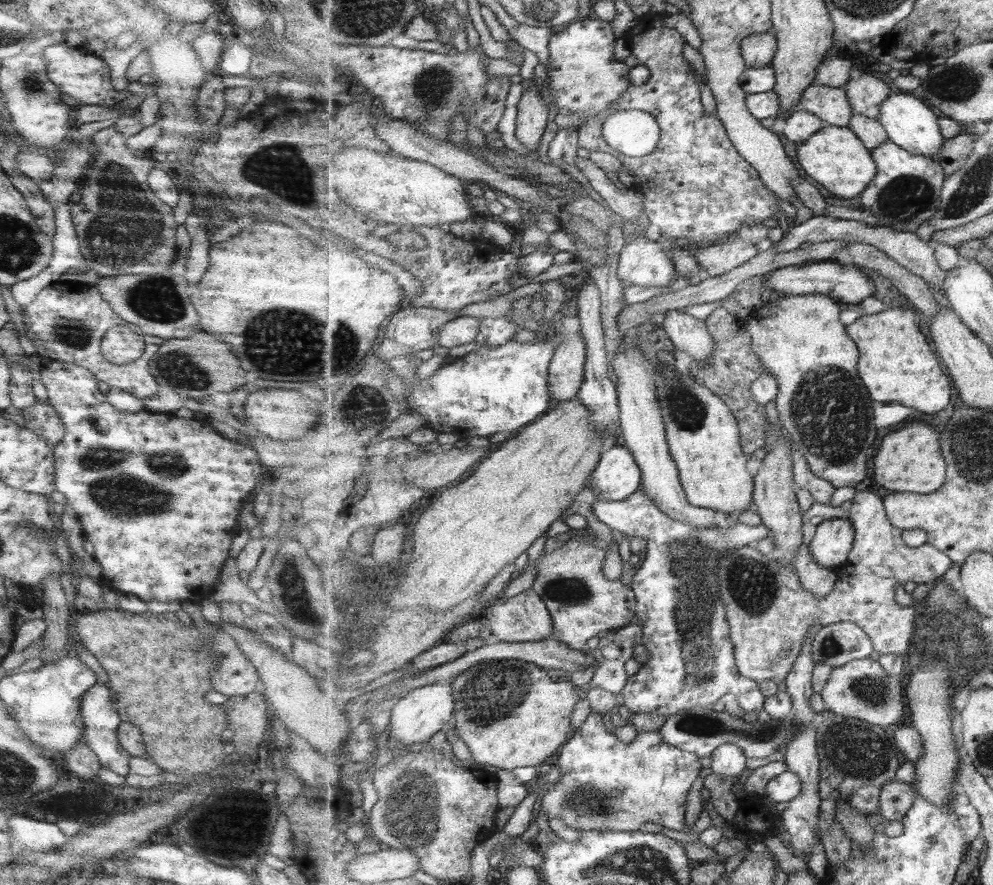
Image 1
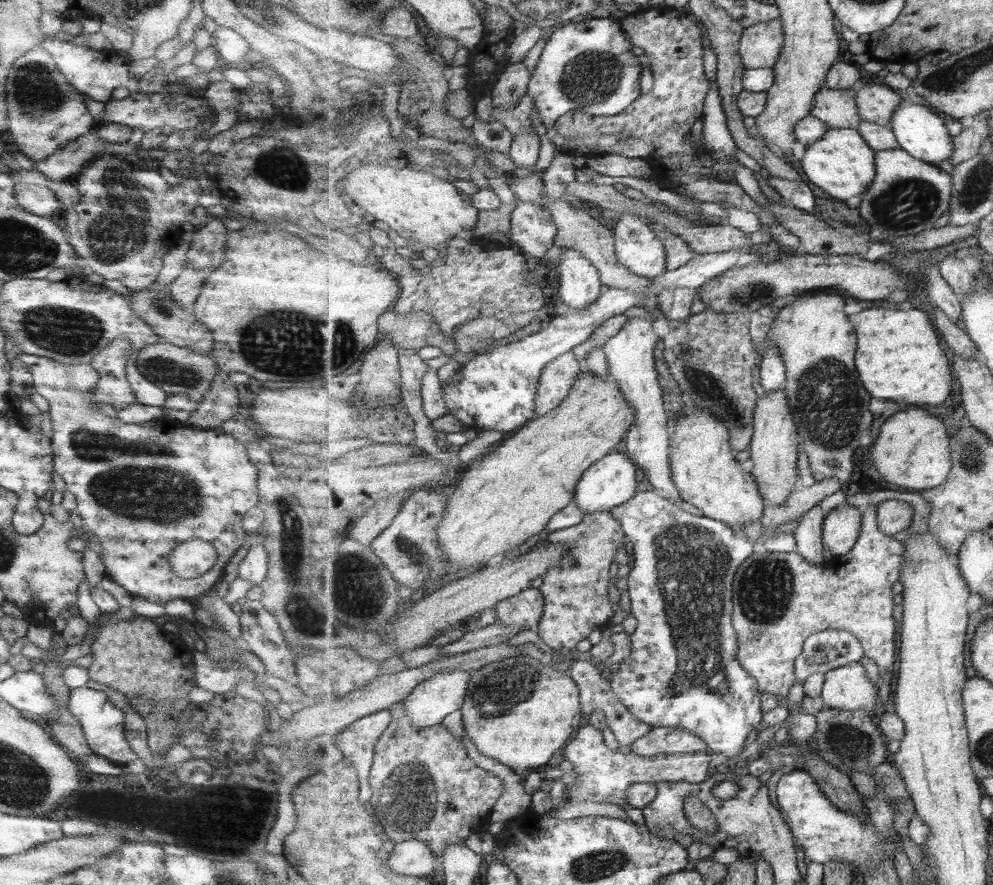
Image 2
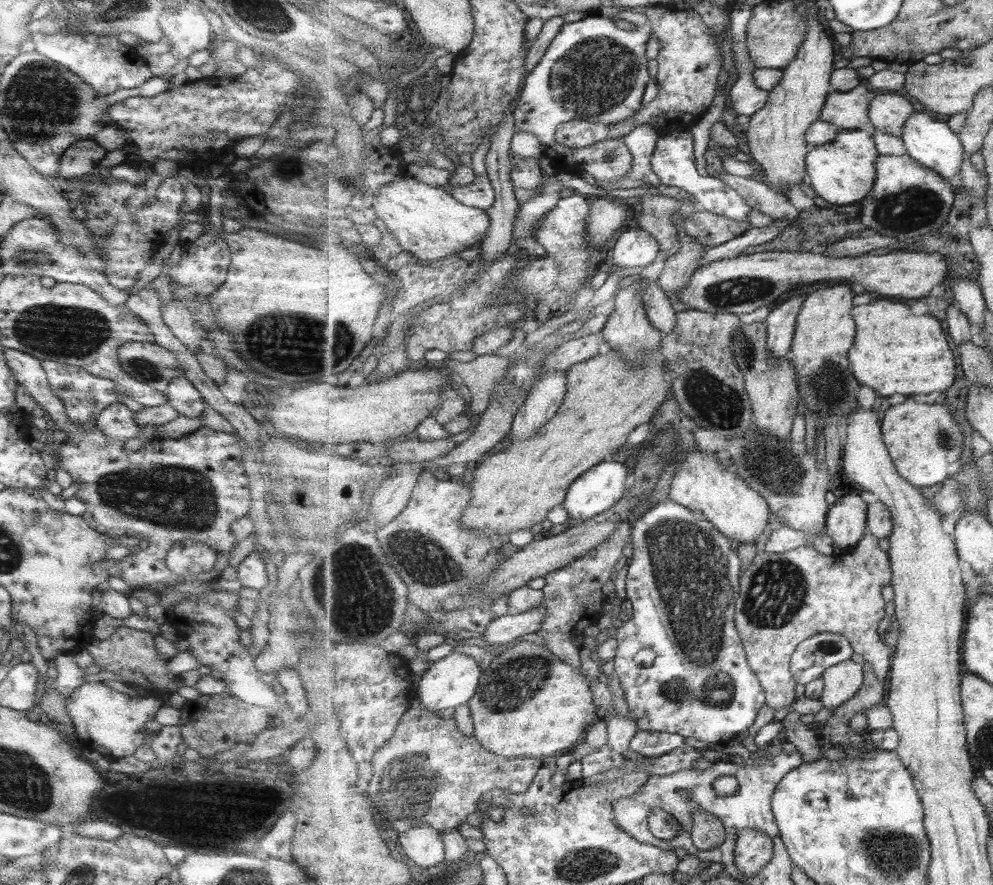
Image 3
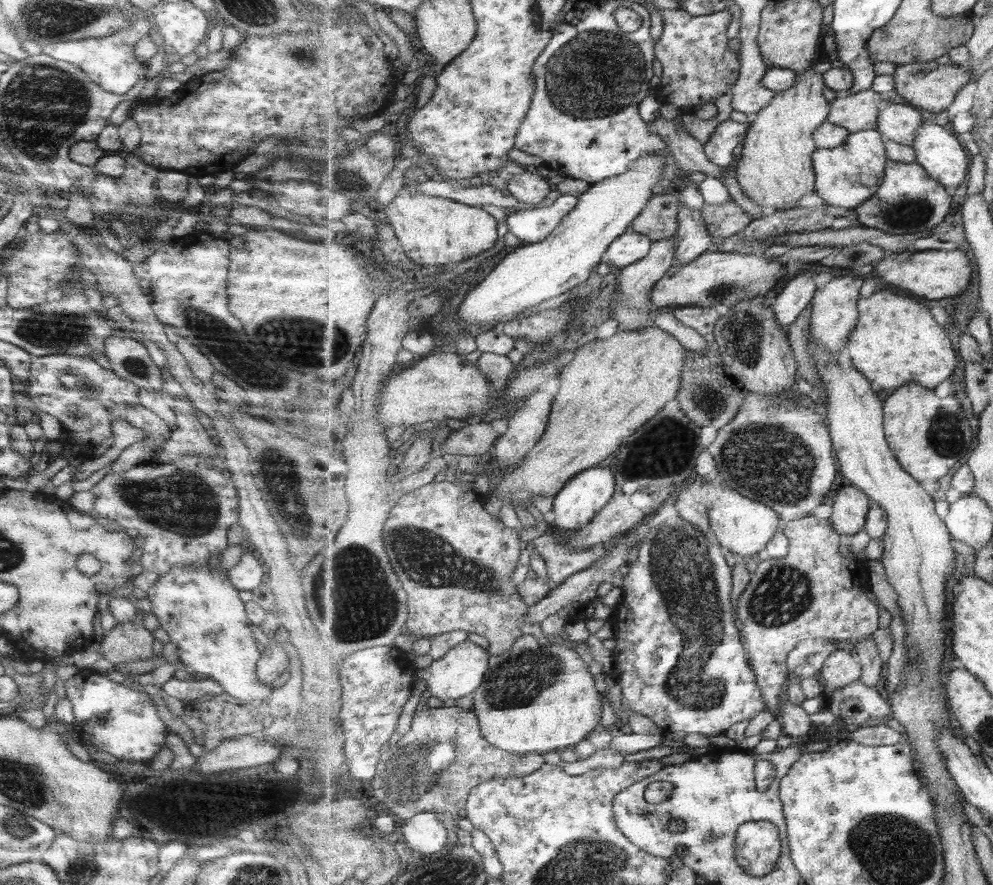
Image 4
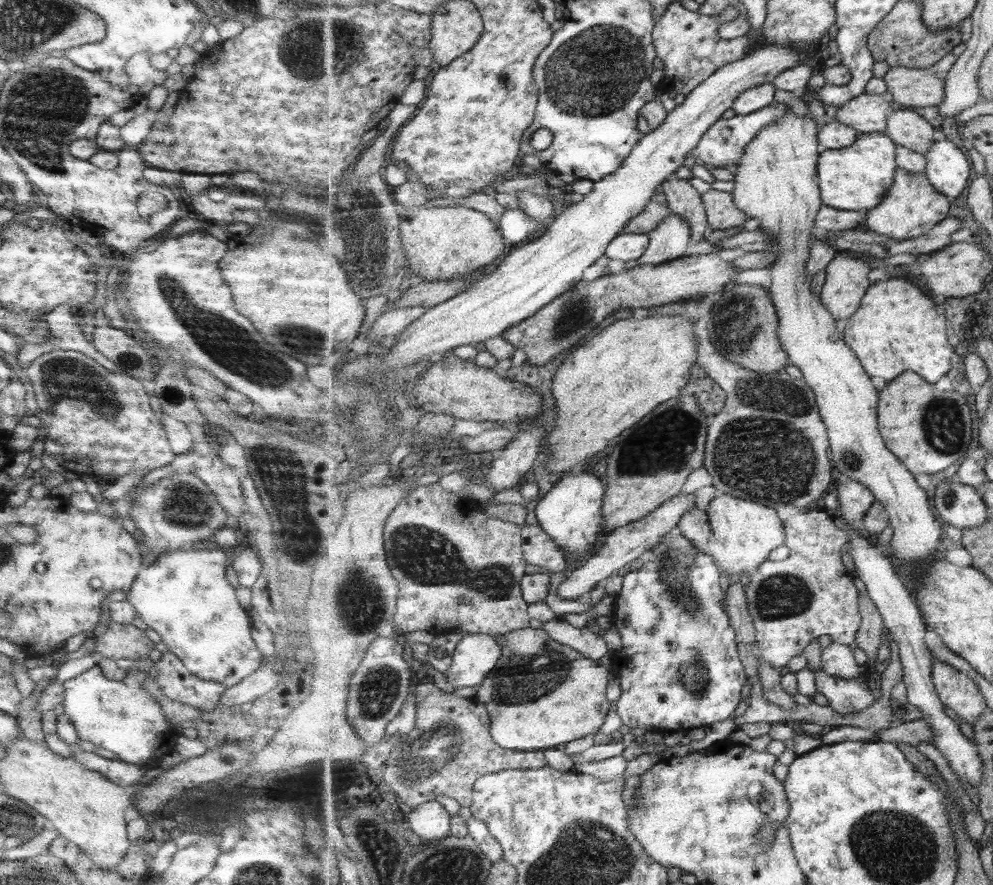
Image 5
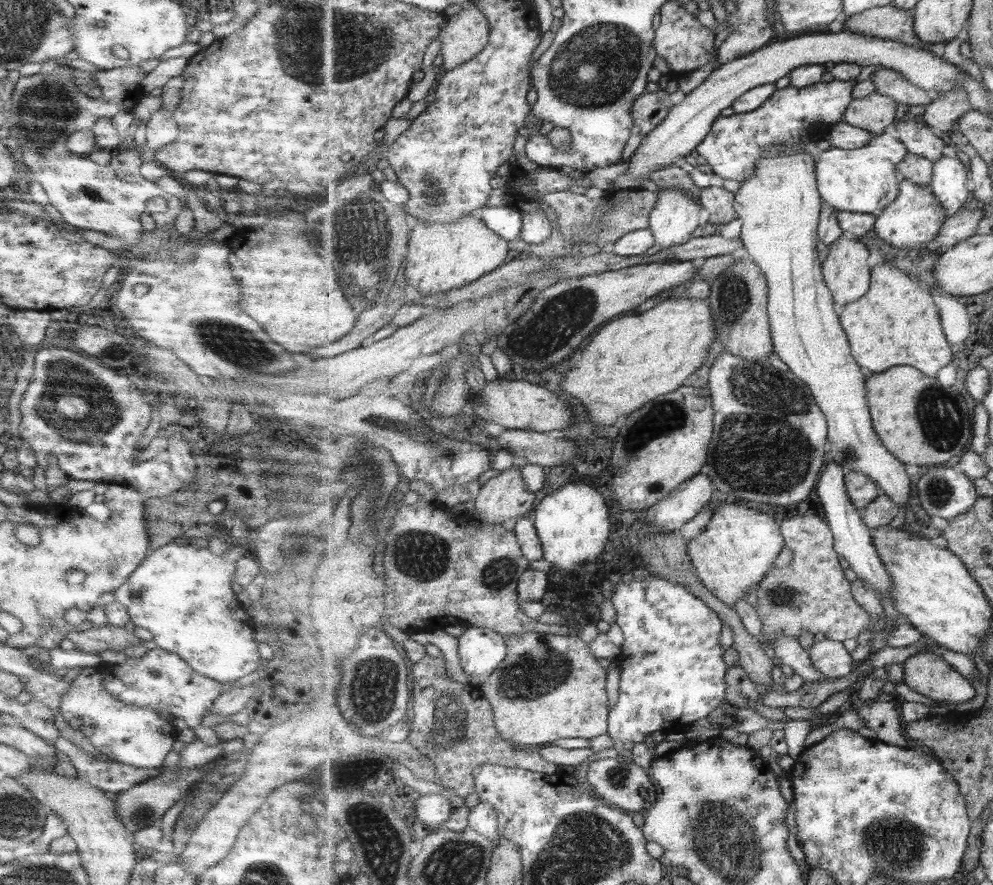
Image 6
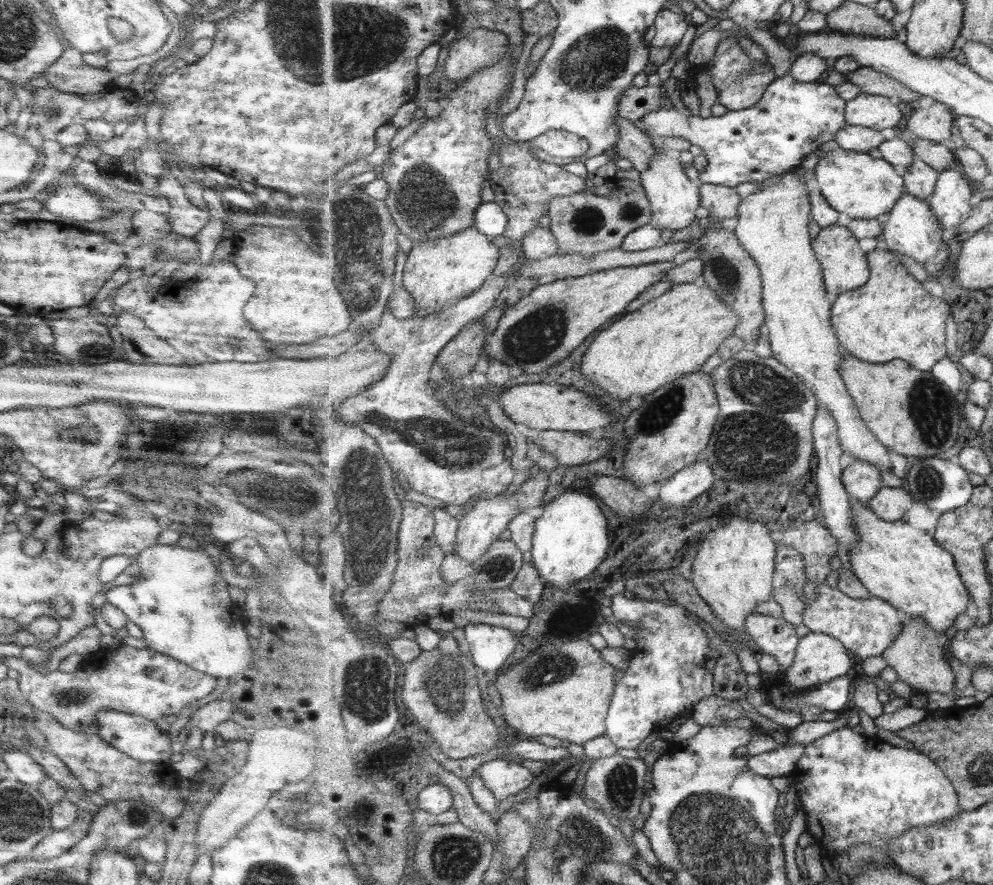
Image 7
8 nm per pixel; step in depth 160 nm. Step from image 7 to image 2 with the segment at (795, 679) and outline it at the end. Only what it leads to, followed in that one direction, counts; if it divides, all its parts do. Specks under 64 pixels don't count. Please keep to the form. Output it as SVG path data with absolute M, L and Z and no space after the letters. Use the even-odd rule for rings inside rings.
M856 662L826 673L822 697L829 708L868 710L877 719L885 713L886 705L879 699L878 684L871 682L863 664Z

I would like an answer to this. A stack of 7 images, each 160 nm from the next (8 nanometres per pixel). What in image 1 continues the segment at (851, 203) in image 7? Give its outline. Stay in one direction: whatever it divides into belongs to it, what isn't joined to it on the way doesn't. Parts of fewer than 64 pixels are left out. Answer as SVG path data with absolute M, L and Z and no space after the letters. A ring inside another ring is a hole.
M827 125L796 148L797 158L805 174L817 180L836 197L855 198L872 184L878 166L872 149L849 127Z

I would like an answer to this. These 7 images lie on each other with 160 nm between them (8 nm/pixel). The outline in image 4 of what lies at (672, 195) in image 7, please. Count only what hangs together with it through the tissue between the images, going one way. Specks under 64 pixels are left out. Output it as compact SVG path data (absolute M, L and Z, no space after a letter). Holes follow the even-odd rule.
M677 236L670 239L654 241L652 249L647 257L636 262L634 265L618 269L620 278L618 287L618 302L614 304L614 314L612 318L617 321L617 326L621 326L623 331L636 331L649 326L649 310L654 310L651 292L654 286L667 274L678 260L676 246Z

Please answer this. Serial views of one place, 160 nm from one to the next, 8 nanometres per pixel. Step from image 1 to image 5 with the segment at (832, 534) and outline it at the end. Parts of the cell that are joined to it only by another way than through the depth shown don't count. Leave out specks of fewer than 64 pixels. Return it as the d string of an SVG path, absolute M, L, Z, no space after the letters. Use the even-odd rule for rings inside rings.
M842 478L834 489L838 492L840 502L839 516L836 518L843 525L863 520L876 501L876 495L868 486L851 478Z

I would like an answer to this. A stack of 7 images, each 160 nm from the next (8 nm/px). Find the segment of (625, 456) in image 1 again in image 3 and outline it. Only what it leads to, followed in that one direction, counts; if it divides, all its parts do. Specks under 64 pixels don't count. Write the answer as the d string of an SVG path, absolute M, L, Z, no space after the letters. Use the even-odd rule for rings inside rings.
M608 459L573 482L562 504L567 509L571 520L575 522L590 520L611 509L627 494L631 484L629 477L630 468L621 464L619 460Z

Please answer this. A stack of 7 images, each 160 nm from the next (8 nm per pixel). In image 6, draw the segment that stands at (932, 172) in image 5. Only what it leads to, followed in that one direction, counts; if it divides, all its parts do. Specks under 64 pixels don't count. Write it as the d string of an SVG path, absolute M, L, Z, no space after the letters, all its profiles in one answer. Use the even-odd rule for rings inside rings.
M943 157L934 163L934 177L930 187L949 217L965 208L965 203L973 195L969 171L957 157Z

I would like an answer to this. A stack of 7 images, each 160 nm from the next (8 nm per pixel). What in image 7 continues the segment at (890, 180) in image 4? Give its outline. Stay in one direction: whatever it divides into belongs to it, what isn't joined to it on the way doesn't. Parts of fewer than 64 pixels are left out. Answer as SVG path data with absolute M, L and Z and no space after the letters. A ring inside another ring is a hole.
M906 193L886 216L883 236L887 249L891 252L906 254L915 262L920 262L926 268L928 276L941 274L941 270L947 266L947 260L951 254L946 242L948 234L928 201Z

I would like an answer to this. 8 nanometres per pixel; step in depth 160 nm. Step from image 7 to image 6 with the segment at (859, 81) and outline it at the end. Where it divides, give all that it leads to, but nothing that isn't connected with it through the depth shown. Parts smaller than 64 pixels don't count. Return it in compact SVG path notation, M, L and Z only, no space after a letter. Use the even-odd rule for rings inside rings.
M884 67L875 70L870 76L875 83L876 92L889 95L899 103L915 106L933 102L934 94L915 86L905 75Z

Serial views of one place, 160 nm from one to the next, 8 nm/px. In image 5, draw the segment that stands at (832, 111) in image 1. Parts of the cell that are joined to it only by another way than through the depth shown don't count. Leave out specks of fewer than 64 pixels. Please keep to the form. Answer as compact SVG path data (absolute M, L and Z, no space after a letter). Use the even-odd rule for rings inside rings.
M866 92L838 107L835 120L856 128L860 133L885 133L894 108L889 95Z

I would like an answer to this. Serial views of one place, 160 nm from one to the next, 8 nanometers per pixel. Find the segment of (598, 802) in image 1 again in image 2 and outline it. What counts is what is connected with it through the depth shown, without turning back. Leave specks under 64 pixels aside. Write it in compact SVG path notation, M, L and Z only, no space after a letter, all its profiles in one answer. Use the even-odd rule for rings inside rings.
M587 721L576 731L576 735L564 747L563 755L569 760L578 773L576 785L568 794L570 801L589 800L608 803L609 796L621 798L623 805L617 805L623 810L628 807L628 790L639 783L692 782L701 784L710 776L711 756L705 751L694 753L667 753L657 756L640 756L633 751L623 754L613 751L605 742L603 734L596 726Z

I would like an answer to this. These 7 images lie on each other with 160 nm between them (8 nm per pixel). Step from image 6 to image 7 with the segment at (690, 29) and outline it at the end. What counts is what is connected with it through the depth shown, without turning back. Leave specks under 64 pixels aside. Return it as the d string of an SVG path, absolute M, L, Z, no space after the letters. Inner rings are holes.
M670 7L662 10L654 25L656 34L652 38L651 45L659 48L676 47L683 40L685 32L689 30L689 25L691 22L688 17L677 9Z

